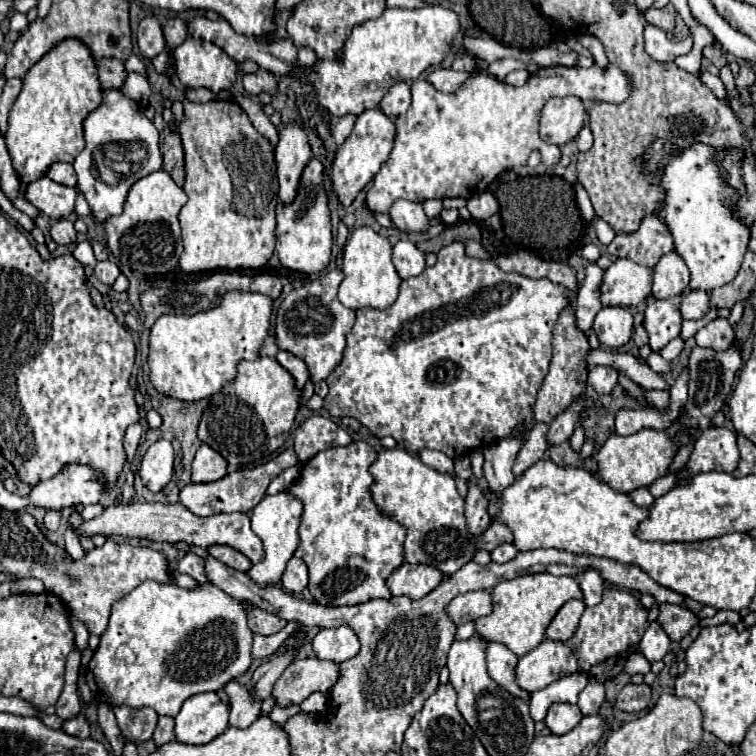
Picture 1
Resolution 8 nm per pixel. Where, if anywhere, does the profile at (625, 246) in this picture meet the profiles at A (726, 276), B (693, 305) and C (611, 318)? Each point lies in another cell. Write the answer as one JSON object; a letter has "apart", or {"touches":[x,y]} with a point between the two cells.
{"A":{"touches":[668,232]},"B":"apart","C":"apart"}

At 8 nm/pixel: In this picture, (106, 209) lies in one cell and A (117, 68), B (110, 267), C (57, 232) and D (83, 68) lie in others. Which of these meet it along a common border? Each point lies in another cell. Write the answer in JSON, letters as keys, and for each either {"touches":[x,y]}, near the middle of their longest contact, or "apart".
{"A":{"touches":[112,89]},"B":"apart","C":"apart","D":{"touches":[83,126]}}

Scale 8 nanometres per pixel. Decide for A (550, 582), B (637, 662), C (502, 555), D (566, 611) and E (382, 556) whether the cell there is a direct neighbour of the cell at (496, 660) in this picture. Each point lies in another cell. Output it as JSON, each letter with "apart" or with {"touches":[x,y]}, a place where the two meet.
{"A":{"touches":[506,646]},"B":"apart","C":"apart","D":"apart","E":"apart"}

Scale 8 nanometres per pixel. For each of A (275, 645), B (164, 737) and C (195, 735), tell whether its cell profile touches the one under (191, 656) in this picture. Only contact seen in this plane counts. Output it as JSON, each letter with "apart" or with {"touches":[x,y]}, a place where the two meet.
{"A":{"touches":[252,645]},"B":{"touches":[166,715]},"C":{"touches":[194,695]}}

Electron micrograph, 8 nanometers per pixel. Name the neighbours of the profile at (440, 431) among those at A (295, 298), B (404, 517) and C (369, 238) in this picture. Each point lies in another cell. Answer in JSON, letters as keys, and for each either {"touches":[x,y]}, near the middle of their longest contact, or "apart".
{"A":{"touches":[344,347]},"B":{"touches":[407,449]},"C":{"touches":[386,307]}}

